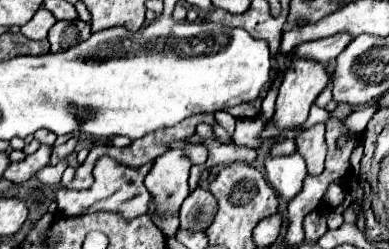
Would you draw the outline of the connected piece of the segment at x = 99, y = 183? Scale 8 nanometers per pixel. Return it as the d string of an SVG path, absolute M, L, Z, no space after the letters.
M104 155L96 161L92 169L94 185L88 191L70 191L66 187L56 189L54 199L58 203L58 213L72 217L72 215L84 215L84 213L94 213L94 211L110 211L110 213L122 213L128 219L144 215L148 213L150 193L148 189L144 189L142 179L150 171L150 167L152 167L152 161L142 167L126 167Z

